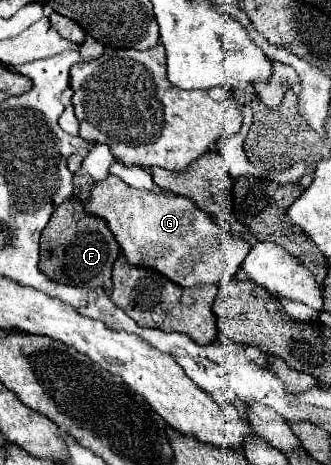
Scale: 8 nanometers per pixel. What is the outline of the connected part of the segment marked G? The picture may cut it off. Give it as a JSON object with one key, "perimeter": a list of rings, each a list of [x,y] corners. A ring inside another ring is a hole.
{"perimeter":[[[108,175],[104,181],[98,181],[90,187],[90,197],[86,199],[84,207],[86,207],[86,213],[106,221],[128,265],[150,267],[162,273],[172,283],[178,283],[180,287],[220,283],[222,279],[232,279],[250,251],[248,241],[238,239],[230,231],[222,229],[222,225],[214,223],[214,219],[210,219],[210,215],[206,215],[204,211],[198,211],[186,197],[150,193],[146,189],[132,189],[114,175]]]}

